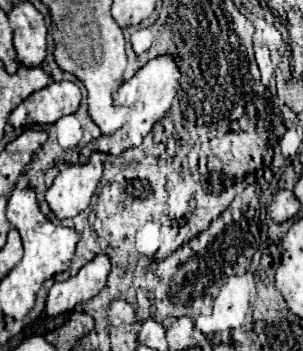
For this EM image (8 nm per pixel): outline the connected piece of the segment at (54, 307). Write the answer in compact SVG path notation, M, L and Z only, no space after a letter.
M96 255L90 263L86 263L78 271L78 275L52 285L46 299L46 313L54 317L64 311L72 311L82 301L96 297L104 289L108 273L110 273L108 255Z

